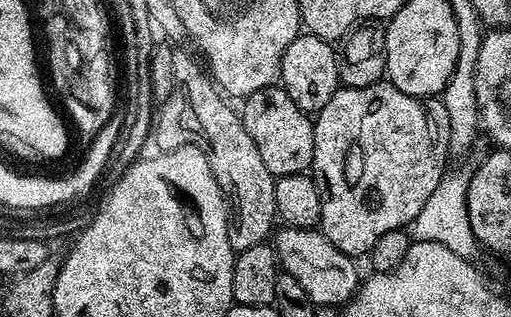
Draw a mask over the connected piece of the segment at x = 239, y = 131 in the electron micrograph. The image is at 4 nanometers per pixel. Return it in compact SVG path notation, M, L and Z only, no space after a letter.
M182 51L176 52L173 59L175 86L169 99L162 102L160 109L163 110L160 113L158 110L153 137L159 140L160 150L180 149L184 144L195 145L207 156L209 167L229 202L231 248L242 251L257 247L272 236L277 225L273 199L275 177L257 152L257 143L249 139L242 116L231 110L232 102L220 92L204 66L196 61L186 57Z

